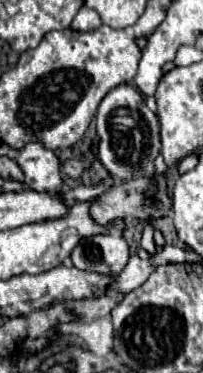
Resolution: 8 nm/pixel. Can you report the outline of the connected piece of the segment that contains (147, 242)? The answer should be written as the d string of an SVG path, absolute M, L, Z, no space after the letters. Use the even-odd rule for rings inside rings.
M146 225L144 233L142 233L142 241L140 241L140 247L144 247L144 249L150 253L150 257L156 257L156 245L154 245L152 233L154 233L154 227L152 227L152 225Z

